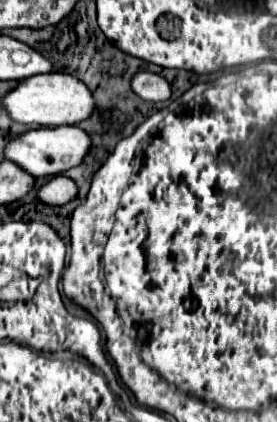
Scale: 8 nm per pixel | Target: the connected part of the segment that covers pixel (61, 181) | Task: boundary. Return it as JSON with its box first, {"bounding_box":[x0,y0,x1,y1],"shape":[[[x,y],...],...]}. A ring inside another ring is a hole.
{"bounding_box":[39,176,79,206],"shape":[[[55,176],[39,190],[39,200],[43,200],[45,204],[53,204],[53,206],[65,206],[77,198],[77,192],[79,188],[71,178]]]}

